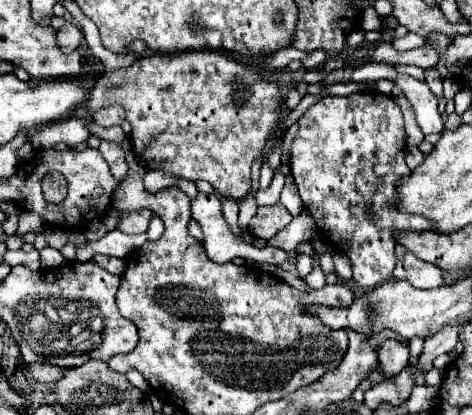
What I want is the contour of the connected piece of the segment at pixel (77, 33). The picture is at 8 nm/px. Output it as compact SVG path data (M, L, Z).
M65 22L61 28L59 28L59 46L65 54L71 54L73 50L77 50L83 42L83 32L77 24L73 22Z

